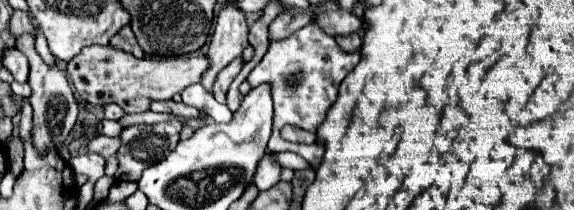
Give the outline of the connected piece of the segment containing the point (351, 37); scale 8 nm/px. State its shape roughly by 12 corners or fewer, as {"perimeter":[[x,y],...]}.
{"perimeter":[[361,32],[339,36],[337,44],[345,52],[361,48]]}

